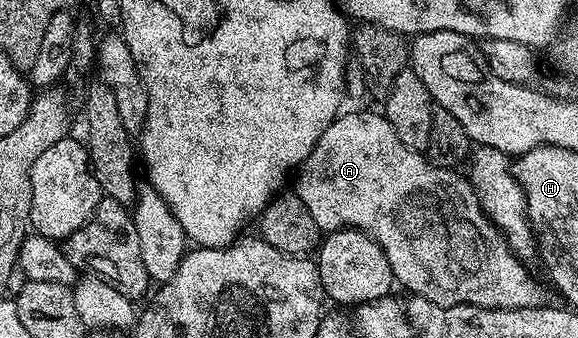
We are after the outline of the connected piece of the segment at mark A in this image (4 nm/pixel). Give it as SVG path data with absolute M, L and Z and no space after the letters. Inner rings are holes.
M339 113L331 126L324 132L324 136L320 136L316 148L312 148L308 160L302 162L296 174L296 179L298 178L297 196L300 200L304 200L308 212L312 212L312 220L316 220L319 231L333 232L347 228L363 230L376 240L376 244L380 244L384 256L388 256L388 264L394 273L395 283L399 287L403 286L404 289L411 290L409 292L411 295L432 300L432 304L440 304L441 306L483 306L493 310L519 310L529 306L543 305L544 298L542 298L542 290L538 287L537 280L526 271L526 266L522 263L525 261L507 246L505 238L498 233L497 226L483 212L482 206L478 203L478 193L474 191L474 185L471 184L465 173L457 174L459 171L449 166L436 166L428 160L425 153L408 148L400 140L400 136L396 136L396 128L392 128L392 124L386 118L385 113L346 113Z

